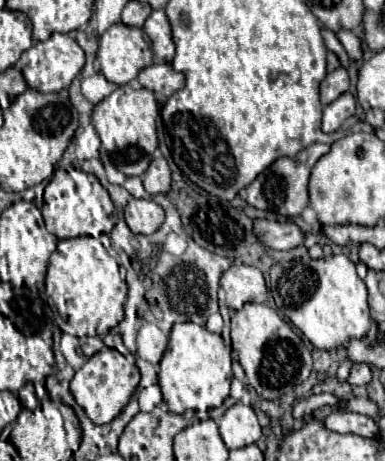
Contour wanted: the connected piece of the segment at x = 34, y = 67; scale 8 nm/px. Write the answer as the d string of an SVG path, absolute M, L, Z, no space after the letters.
M54 33L48 41L34 43L26 53L22 53L20 61L16 63L16 69L22 71L28 87L38 89L40 93L56 93L70 87L72 79L82 71L82 67L84 67L84 51L72 37L64 33Z

